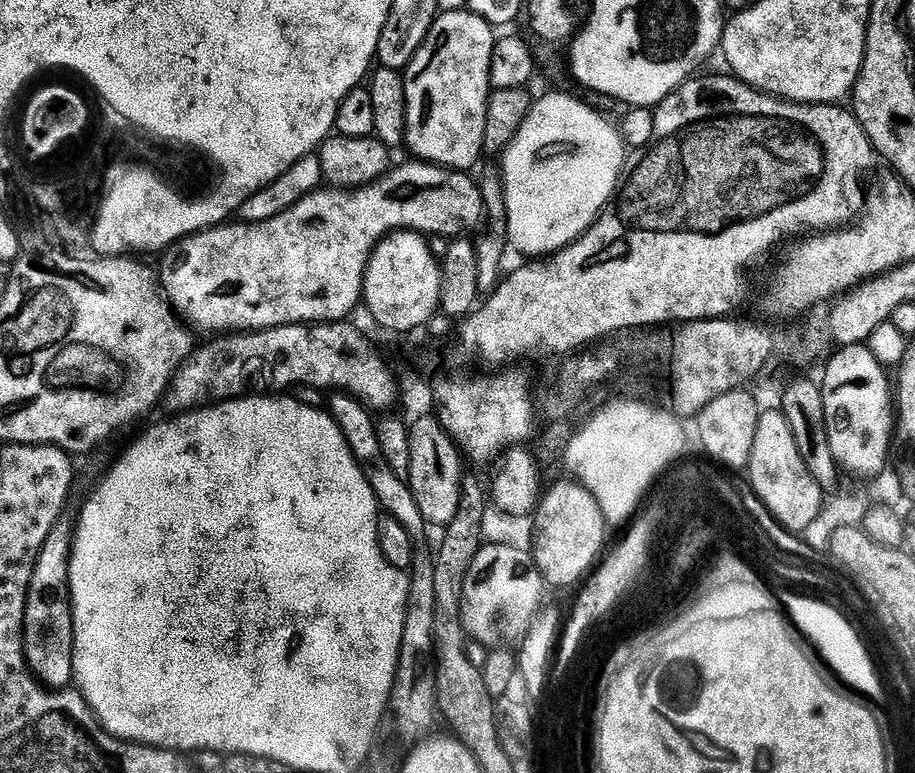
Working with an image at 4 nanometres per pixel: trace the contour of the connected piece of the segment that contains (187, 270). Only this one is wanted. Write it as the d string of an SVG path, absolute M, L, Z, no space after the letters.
M411 162L393 167L388 175L380 177L374 184L369 184L367 188L357 188L355 190L317 190L312 192L302 202L298 202L290 210L270 218L266 222L257 224L245 224L243 222L225 222L214 228L205 228L204 231L185 236L179 241L178 249L180 253L176 256L176 261L172 264L172 269L168 273L163 273L162 282L166 287L169 299L181 310L185 312L198 324L204 328L224 328L220 330L263 330L266 328L281 328L284 324L323 324L325 322L340 322L355 310L356 304L361 303L364 291L364 271L368 269L368 260L372 256L372 250L389 235L393 230L425 230L432 228L436 236L448 236L447 238L459 238L468 234L471 228L476 228L480 224L480 219L486 213L484 194L481 185L475 184L471 180L469 173L464 170L453 170L451 168L441 168L439 164L427 162Z

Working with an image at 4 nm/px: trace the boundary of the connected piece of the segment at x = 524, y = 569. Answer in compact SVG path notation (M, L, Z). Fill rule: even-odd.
M485 543L472 559L467 578L464 579L463 600L460 603L463 629L469 639L487 648L519 648L543 607L544 590L544 576L529 547ZM484 552L488 552L488 556L484 556ZM501 609L504 612L503 630L496 626Z

